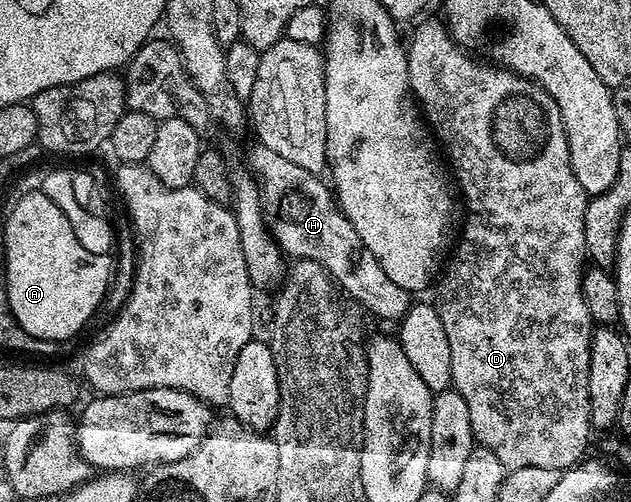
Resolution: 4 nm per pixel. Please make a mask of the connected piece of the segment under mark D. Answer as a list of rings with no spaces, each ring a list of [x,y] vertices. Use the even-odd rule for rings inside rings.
[[[440,19],[424,20],[416,25],[418,28],[414,30],[413,37],[410,40],[408,37],[407,40],[409,90],[419,101],[420,111],[432,135],[451,165],[452,175],[463,197],[464,211],[465,208],[469,211],[466,216],[464,213],[459,239],[444,265],[443,275],[440,277],[441,285],[440,280],[436,285],[438,288],[435,307],[443,322],[443,330],[447,333],[447,343],[451,346],[451,388],[452,391],[463,394],[463,402],[467,402],[471,410],[474,441],[480,447],[491,450],[491,454],[495,454],[495,458],[503,462],[506,470],[523,466],[543,466],[543,470],[572,468],[573,465],[581,463],[588,453],[585,451],[589,448],[589,432],[591,433],[593,428],[591,398],[587,394],[587,370],[591,366],[591,334],[595,323],[588,313],[587,302],[584,301],[581,289],[582,273],[587,264],[583,242],[583,214],[587,210],[587,194],[583,186],[579,186],[575,170],[571,170],[571,154],[563,118],[551,94],[543,91],[540,84],[507,68],[490,66],[488,63],[480,64],[479,61],[472,60],[469,57],[472,55],[449,35],[448,27]]]

